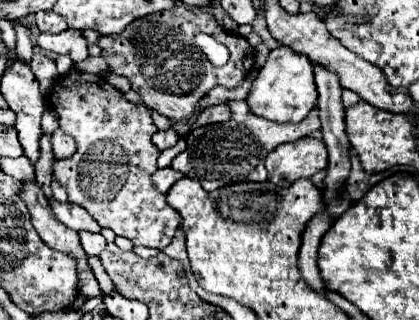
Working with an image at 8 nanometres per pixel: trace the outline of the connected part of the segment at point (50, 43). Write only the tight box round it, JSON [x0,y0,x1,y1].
[36,30,88,62]

